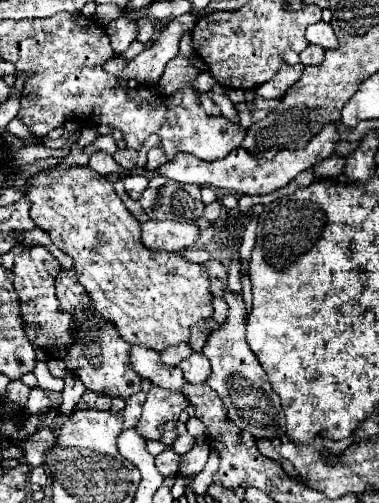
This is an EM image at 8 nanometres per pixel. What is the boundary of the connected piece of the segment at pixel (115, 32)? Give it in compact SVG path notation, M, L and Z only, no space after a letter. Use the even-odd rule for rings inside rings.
M120 16L118 20L114 20L106 26L106 34L112 40L112 48L116 52L124 52L136 38L136 24L134 24L134 20Z

